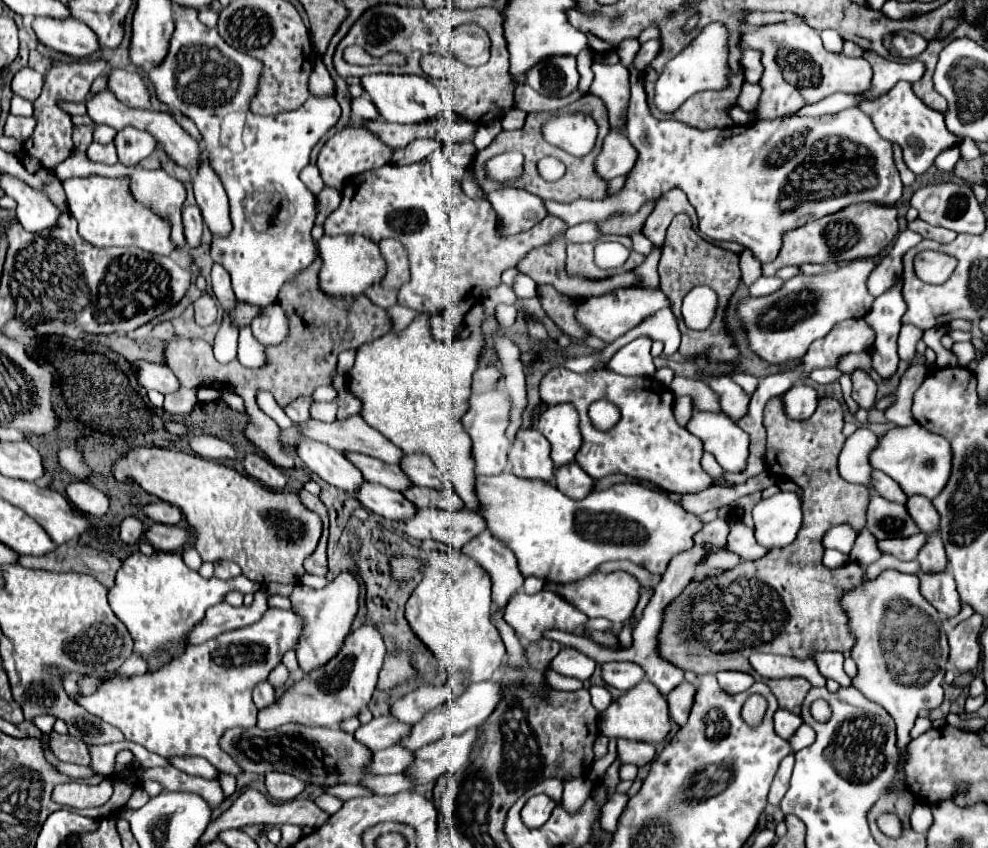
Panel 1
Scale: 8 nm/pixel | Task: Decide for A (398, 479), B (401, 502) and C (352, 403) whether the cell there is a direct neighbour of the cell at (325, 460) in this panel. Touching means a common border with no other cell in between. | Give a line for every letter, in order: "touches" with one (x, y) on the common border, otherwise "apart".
A: touches (354, 465)
B: touches (360, 487)
C: apart

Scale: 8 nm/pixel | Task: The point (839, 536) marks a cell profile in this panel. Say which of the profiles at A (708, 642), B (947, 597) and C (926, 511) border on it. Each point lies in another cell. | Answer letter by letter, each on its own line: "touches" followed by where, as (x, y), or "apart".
A: touches (837, 525)
B: apart
C: apart

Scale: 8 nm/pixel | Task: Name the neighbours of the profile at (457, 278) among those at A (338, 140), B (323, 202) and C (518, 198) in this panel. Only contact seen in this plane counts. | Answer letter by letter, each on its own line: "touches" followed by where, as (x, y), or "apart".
A: touches (359, 174)
B: touches (335, 209)
C: touches (499, 220)

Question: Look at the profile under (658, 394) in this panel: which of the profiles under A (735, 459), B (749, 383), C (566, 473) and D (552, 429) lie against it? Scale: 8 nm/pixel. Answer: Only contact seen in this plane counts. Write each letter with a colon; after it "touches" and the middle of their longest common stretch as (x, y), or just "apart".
A: touches (696, 437)
B: apart
C: touches (584, 470)
D: touches (578, 422)

